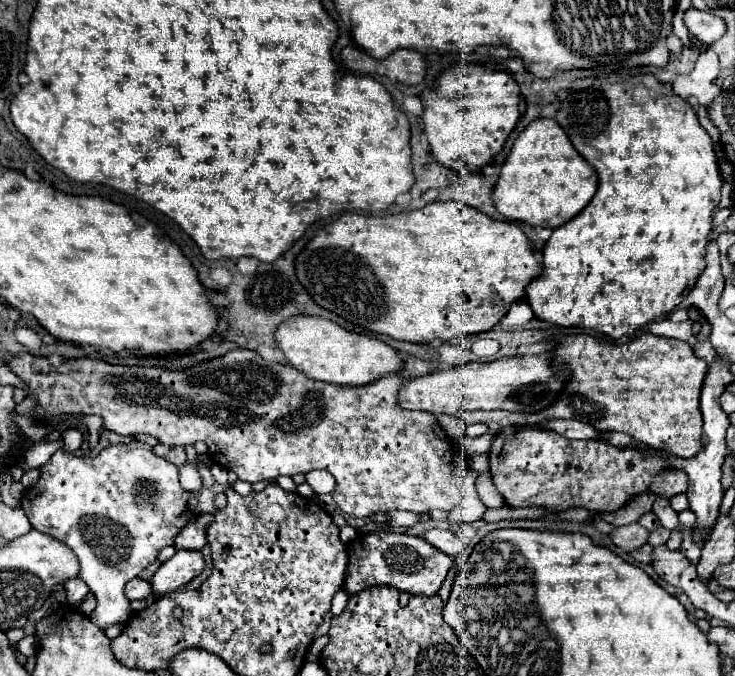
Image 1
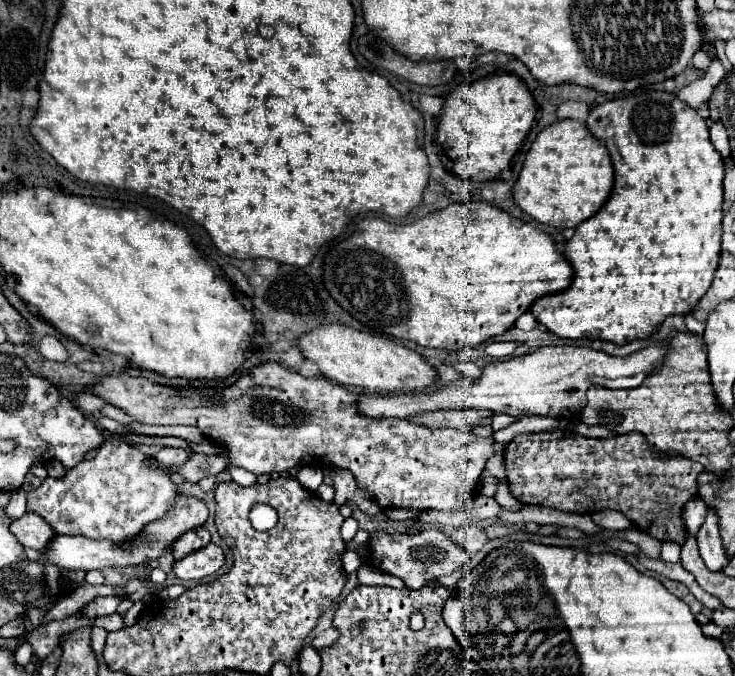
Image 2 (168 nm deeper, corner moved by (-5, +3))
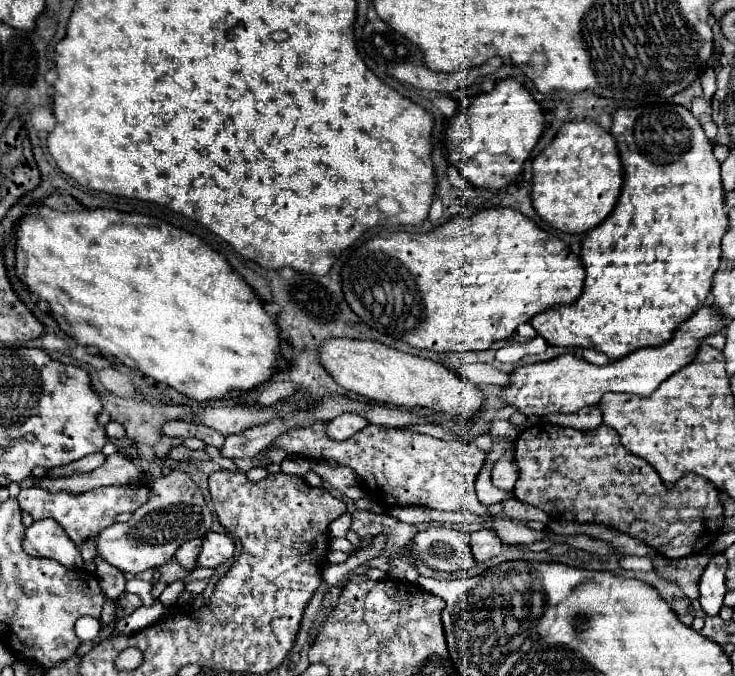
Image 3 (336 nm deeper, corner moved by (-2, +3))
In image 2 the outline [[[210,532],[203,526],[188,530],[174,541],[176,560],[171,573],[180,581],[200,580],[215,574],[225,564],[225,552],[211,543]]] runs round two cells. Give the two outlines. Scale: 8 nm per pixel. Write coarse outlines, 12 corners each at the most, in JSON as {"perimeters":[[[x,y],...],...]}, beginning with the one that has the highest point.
{"perimeters":[[[203,526],[188,530],[174,541],[175,560],[211,543]],[[208,543],[176,560],[180,581],[200,580],[225,564],[223,549]]]}

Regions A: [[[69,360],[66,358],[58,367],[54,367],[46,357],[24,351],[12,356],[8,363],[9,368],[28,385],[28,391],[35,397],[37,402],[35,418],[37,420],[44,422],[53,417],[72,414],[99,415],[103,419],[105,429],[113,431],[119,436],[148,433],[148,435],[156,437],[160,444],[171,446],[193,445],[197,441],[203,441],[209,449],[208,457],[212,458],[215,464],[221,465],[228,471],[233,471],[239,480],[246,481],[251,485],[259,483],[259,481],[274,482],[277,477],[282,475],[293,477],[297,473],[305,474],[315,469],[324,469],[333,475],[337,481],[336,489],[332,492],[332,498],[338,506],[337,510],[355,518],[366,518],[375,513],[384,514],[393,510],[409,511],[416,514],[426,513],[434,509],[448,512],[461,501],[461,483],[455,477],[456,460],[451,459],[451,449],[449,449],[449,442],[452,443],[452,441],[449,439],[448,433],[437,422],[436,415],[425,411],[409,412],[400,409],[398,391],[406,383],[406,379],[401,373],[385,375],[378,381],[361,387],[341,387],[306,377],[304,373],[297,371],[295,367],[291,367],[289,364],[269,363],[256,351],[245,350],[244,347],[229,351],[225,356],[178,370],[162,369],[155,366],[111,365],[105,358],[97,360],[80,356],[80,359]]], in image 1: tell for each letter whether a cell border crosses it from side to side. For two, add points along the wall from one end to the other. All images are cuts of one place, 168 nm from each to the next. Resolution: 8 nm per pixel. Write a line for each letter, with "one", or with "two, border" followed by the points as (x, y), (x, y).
A: one

